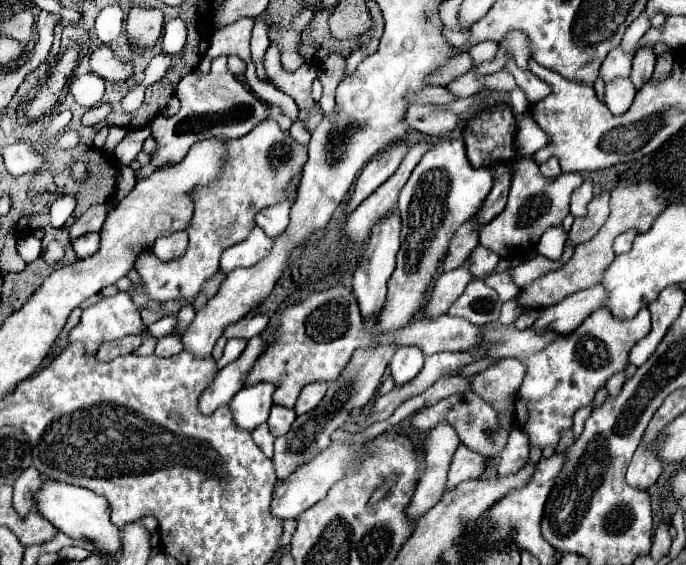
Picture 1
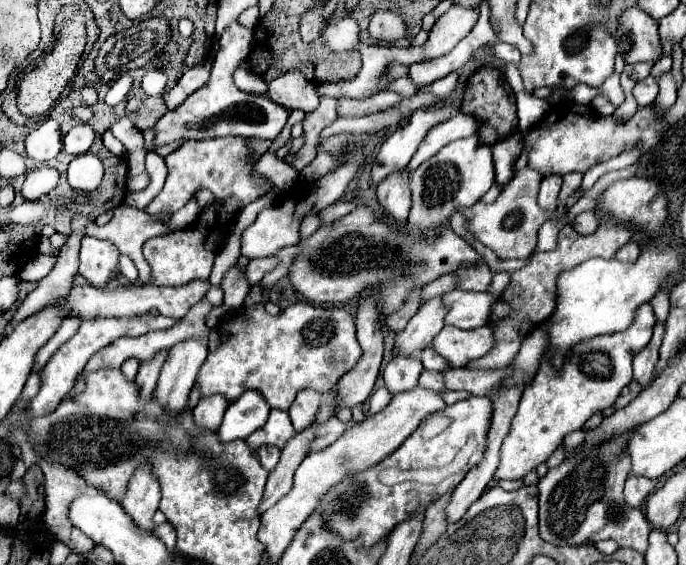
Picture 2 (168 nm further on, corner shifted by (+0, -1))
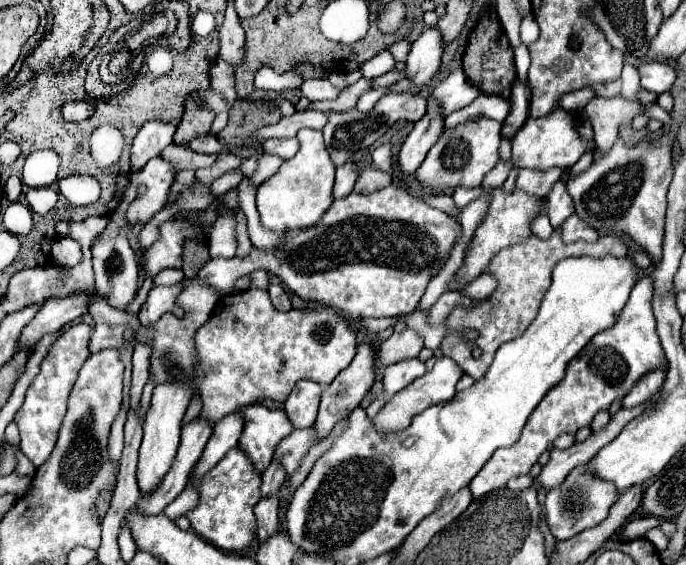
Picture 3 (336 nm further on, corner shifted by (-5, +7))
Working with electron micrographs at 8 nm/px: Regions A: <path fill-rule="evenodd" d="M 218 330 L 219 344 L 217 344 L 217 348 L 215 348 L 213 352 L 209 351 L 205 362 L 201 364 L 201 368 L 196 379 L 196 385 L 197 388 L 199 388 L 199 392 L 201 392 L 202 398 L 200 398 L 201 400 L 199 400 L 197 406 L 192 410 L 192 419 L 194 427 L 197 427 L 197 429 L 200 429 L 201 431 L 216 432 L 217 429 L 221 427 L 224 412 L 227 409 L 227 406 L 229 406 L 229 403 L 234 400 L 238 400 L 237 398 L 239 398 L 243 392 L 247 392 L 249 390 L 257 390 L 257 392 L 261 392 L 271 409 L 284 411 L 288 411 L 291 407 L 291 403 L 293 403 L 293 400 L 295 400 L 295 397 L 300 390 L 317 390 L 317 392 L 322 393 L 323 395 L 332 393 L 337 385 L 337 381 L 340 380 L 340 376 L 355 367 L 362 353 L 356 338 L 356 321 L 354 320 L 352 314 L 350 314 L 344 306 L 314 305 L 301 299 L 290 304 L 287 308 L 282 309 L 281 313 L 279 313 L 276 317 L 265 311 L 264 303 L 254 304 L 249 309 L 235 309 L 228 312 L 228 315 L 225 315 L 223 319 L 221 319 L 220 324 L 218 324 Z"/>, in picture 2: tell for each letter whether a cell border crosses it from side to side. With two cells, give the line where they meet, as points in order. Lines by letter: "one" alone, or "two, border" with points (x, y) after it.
A: two, border (202, 397), (219, 394), (228, 403)

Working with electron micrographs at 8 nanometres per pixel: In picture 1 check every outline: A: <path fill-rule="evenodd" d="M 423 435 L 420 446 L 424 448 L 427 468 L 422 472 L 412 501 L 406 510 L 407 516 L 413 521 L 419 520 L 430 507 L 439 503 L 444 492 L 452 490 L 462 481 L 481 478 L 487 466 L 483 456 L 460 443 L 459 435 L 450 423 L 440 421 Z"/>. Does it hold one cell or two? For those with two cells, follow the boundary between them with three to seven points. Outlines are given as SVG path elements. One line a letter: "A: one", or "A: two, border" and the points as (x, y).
A: two, border (460, 443), (452, 454), (449, 463), (446, 490)

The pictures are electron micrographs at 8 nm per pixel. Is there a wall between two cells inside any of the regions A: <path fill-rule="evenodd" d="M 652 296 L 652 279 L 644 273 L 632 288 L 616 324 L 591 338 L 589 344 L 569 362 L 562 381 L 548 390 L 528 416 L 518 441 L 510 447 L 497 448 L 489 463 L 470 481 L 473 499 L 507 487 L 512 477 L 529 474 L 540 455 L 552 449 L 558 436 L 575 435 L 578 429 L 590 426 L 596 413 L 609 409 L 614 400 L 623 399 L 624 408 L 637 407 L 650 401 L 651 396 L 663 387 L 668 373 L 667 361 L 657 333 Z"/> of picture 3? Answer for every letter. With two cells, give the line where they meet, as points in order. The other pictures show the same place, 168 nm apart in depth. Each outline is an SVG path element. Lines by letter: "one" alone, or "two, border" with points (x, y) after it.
A: two, border (666, 367), (661, 366), (647, 371), (623, 396), (623, 399)

